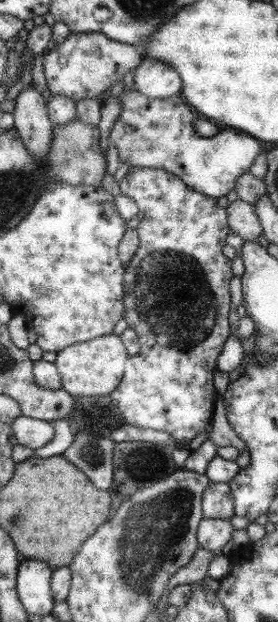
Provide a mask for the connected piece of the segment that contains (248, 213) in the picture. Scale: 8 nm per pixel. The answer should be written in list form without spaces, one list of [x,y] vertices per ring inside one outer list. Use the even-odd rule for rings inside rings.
[[[236,199],[224,208],[228,230],[238,234],[243,241],[255,241],[262,236],[261,225],[252,205]]]

